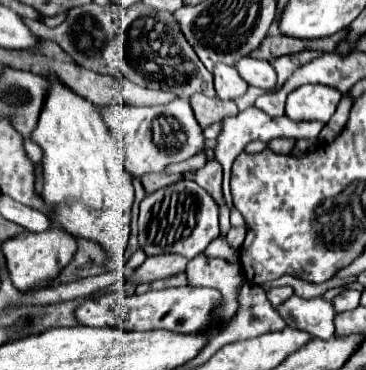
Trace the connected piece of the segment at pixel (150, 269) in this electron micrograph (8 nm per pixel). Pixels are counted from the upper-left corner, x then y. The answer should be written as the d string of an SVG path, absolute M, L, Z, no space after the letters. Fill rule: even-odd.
M158 254L158 256L148 256L142 266L138 266L128 280L134 284L142 282L154 282L158 278L168 278L170 274L184 272L188 260L180 254Z

